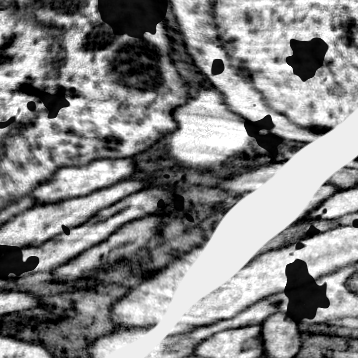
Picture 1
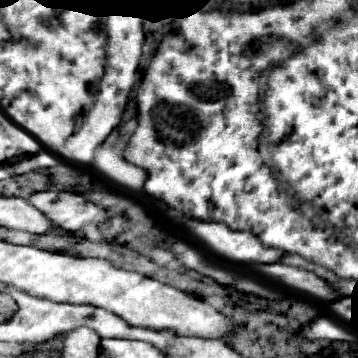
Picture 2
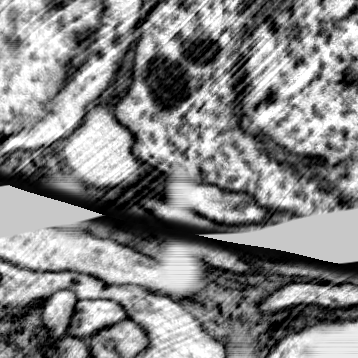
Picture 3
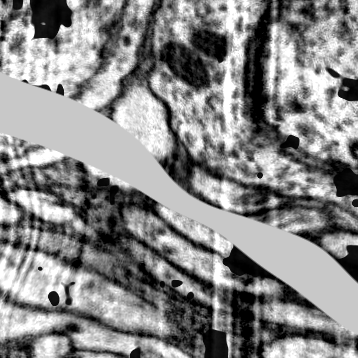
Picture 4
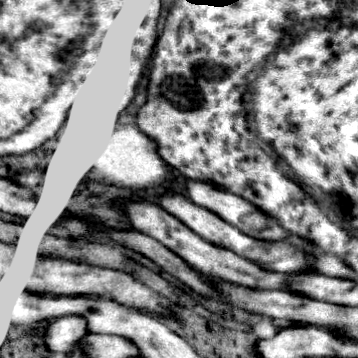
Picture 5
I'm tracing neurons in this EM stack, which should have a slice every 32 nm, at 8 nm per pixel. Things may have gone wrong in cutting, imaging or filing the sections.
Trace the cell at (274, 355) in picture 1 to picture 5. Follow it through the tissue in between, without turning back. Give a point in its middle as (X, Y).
(64, 333)

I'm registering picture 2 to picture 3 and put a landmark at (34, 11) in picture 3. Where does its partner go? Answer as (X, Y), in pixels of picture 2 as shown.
(49, 67)

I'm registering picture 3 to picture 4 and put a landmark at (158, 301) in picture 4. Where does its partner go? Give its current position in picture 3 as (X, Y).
(150, 255)

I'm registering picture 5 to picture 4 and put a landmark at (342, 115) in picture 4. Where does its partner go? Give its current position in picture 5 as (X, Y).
(338, 134)

